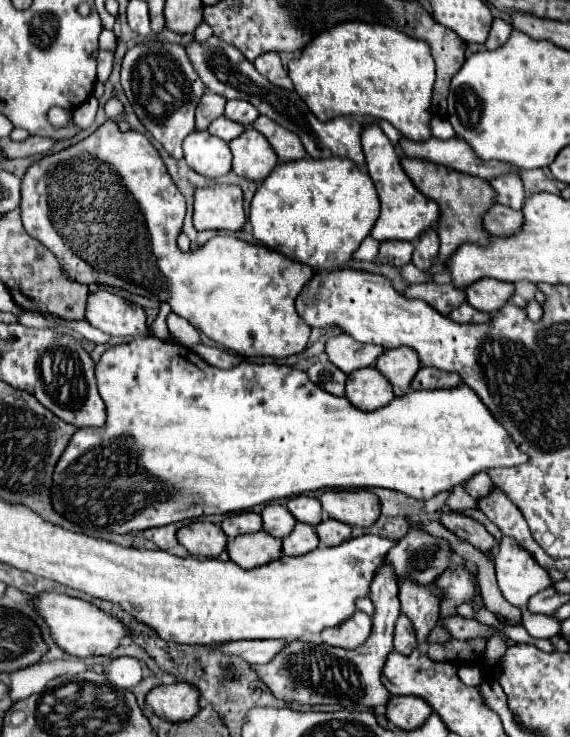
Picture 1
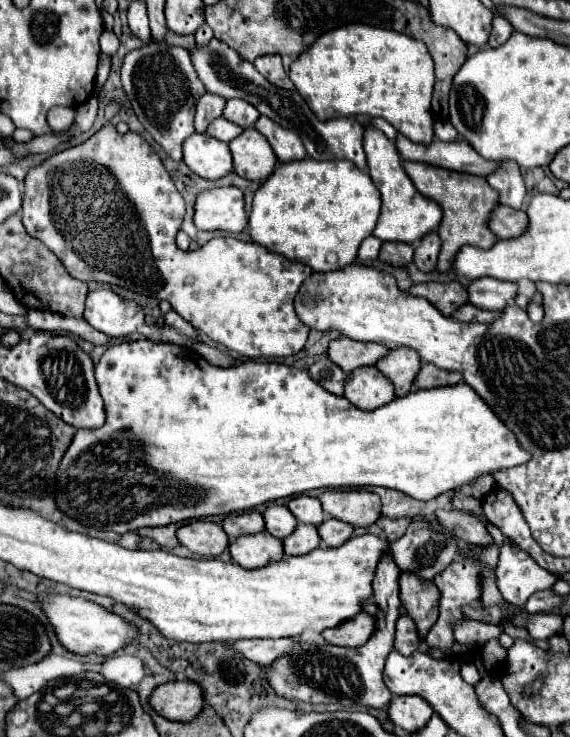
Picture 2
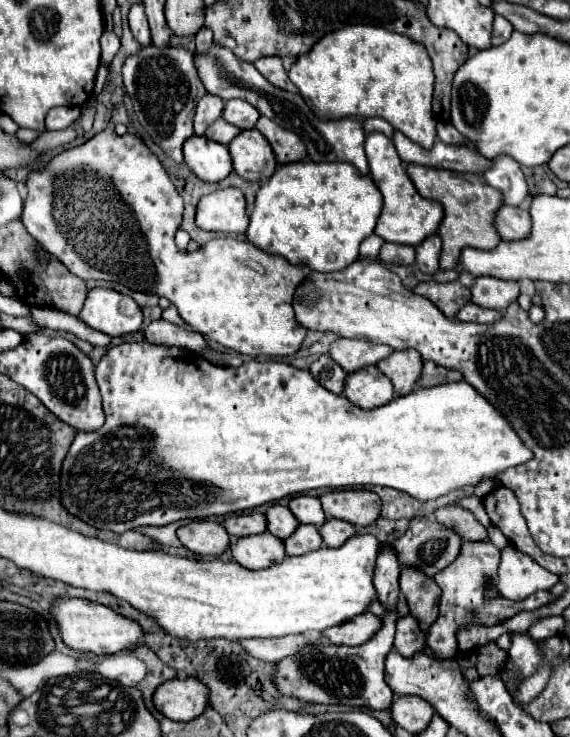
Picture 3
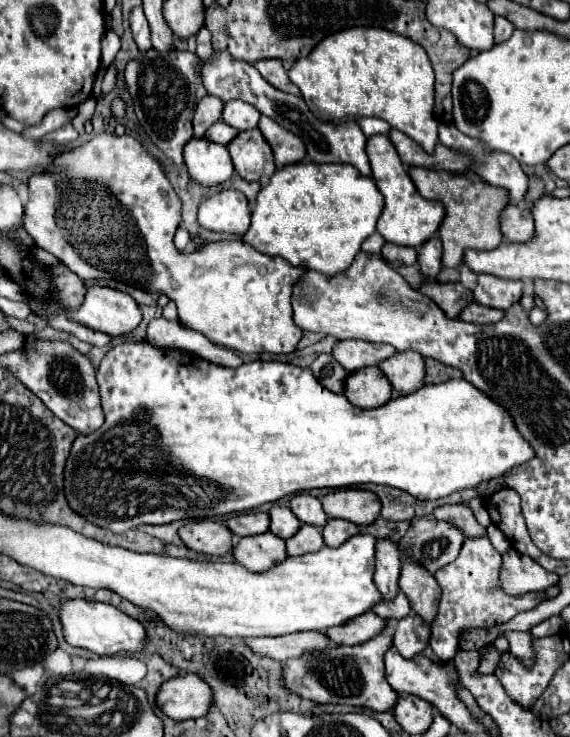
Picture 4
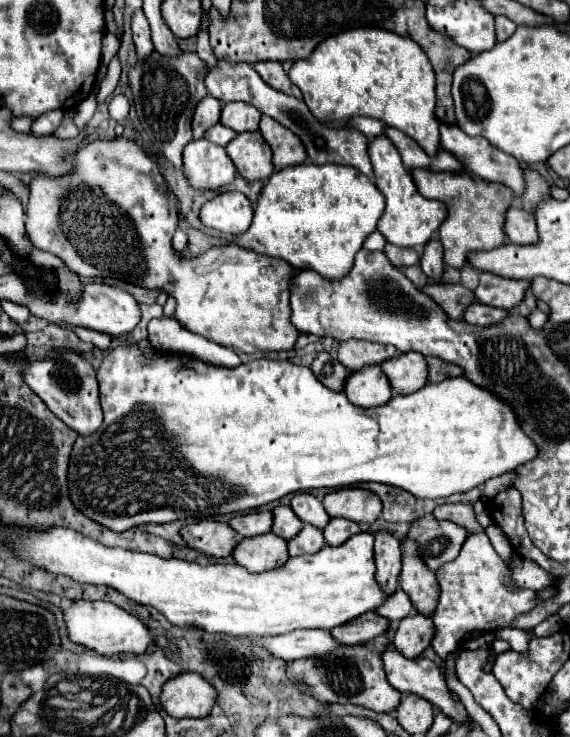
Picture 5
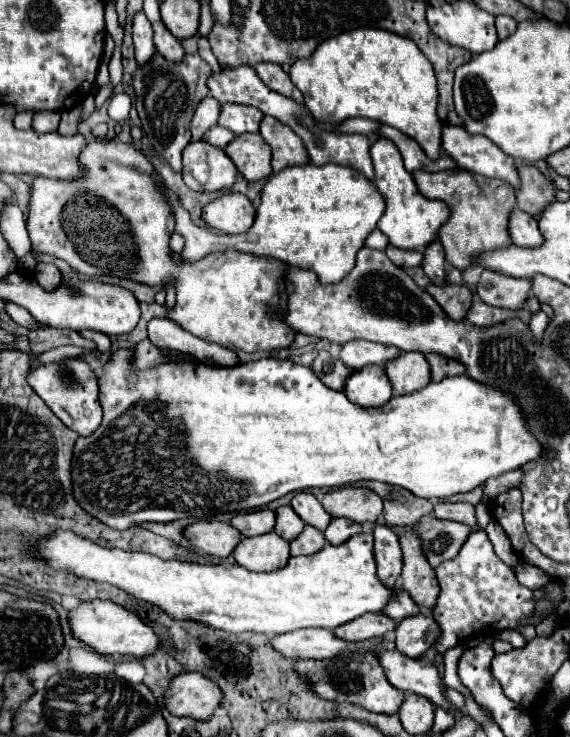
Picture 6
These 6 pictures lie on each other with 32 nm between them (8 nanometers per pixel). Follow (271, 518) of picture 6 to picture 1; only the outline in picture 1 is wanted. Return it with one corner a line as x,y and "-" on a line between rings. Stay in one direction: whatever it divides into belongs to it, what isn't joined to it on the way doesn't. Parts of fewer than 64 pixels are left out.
242,512
242,514
230,514
222,522
222,530
228,538
236,538
240,534
250,534
262,530
260,514
256,512

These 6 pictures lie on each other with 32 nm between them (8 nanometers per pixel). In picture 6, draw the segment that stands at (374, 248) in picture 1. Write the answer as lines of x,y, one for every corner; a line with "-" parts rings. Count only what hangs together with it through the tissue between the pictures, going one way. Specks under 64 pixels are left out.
374,230
368,238
366,238
366,246
368,248
376,248
376,250
384,250
388,246
388,238
380,232
380,230

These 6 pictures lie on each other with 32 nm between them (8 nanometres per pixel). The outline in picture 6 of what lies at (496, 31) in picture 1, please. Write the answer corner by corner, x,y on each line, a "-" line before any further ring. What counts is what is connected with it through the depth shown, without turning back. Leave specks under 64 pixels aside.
496,16
496,30
498,30
500,40
510,36
516,30
516,26
518,26
518,22
512,16

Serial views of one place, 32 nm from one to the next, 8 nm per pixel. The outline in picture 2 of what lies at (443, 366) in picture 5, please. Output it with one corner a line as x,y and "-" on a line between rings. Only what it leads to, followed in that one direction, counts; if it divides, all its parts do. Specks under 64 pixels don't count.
424,364
414,384
418,388
436,388
436,386
450,386
458,382
462,382
460,372
448,372
444,368
436,368
434,364

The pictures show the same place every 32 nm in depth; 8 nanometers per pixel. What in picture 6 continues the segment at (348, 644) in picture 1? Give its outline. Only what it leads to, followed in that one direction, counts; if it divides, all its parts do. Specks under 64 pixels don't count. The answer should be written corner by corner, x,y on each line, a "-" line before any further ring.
364,614
340,628
334,628
334,634
346,642
360,642
374,636
386,636
394,632
396,622
386,614

